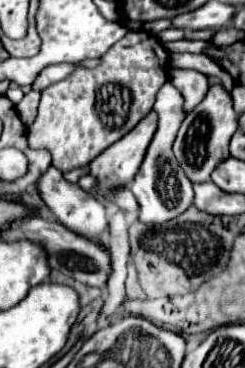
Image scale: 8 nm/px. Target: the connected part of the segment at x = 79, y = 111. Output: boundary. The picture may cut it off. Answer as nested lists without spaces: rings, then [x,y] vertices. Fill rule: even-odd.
[[[144,30],[128,32],[120,42],[116,42],[104,56],[102,64],[96,70],[76,70],[72,76],[68,76],[62,82],[56,82],[42,90],[42,100],[38,106],[38,116],[34,124],[27,128],[27,141],[30,148],[45,148],[50,152],[51,165],[62,173],[88,165],[102,150],[106,150],[112,142],[120,140],[124,134],[128,134],[154,106],[156,92],[160,86],[168,80],[168,52],[164,44],[160,44],[154,36],[150,36]],[[116,84],[116,88],[110,88],[108,98],[100,98],[106,90],[106,86]]]

